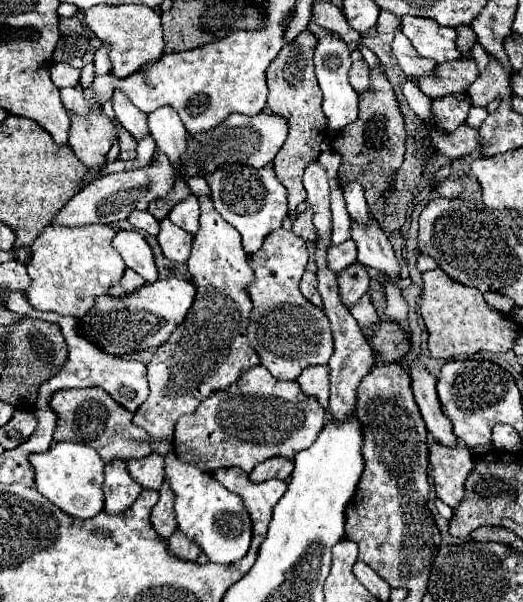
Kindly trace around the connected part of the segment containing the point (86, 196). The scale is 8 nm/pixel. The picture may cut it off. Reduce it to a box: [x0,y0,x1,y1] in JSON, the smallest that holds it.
[52,152,182,226]

